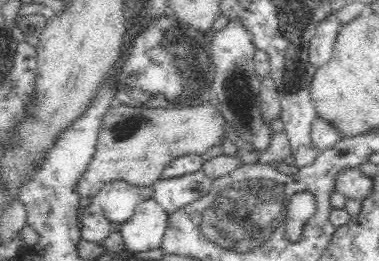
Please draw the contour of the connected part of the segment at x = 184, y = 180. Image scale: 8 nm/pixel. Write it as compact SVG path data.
M200 169L176 179L158 180L153 183L152 198L167 215L172 215L207 196L212 184L213 179Z

